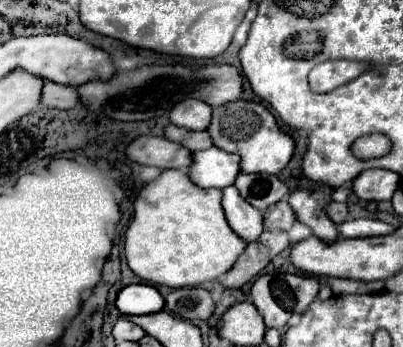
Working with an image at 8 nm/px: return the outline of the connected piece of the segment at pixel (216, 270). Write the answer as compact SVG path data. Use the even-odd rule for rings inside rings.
M167 169L135 197L135 215L125 233L129 269L141 279L165 287L195 287L223 275L243 253L245 241L235 235L221 209L221 191L201 189L179 169Z

